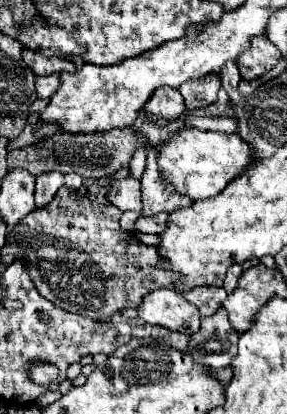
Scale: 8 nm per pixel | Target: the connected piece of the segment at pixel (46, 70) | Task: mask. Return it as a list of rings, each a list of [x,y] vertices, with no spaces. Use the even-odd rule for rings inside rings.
[[[31,49],[23,51],[23,61],[27,63],[27,67],[39,77],[39,75],[53,75],[59,73],[61,67],[57,63],[57,59],[53,57],[45,57],[43,53],[33,53]]]

